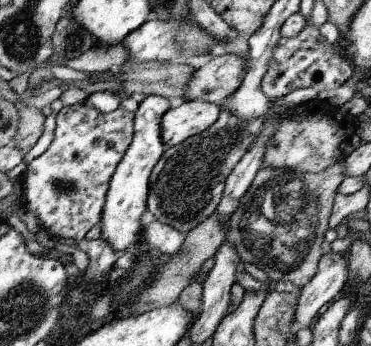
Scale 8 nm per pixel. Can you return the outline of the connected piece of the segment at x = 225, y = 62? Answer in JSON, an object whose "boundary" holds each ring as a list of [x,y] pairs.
{"boundary":[[[229,51],[224,56],[212,58],[205,66],[195,70],[192,80],[186,86],[186,98],[221,104],[238,89],[238,86],[242,85],[248,69],[249,63],[244,58],[231,54]]]}

